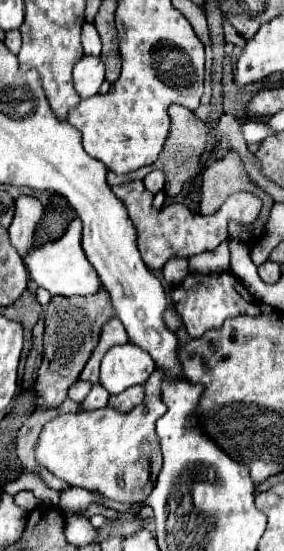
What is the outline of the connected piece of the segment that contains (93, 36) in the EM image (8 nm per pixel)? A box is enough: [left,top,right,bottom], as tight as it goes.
[81,22,102,56]

